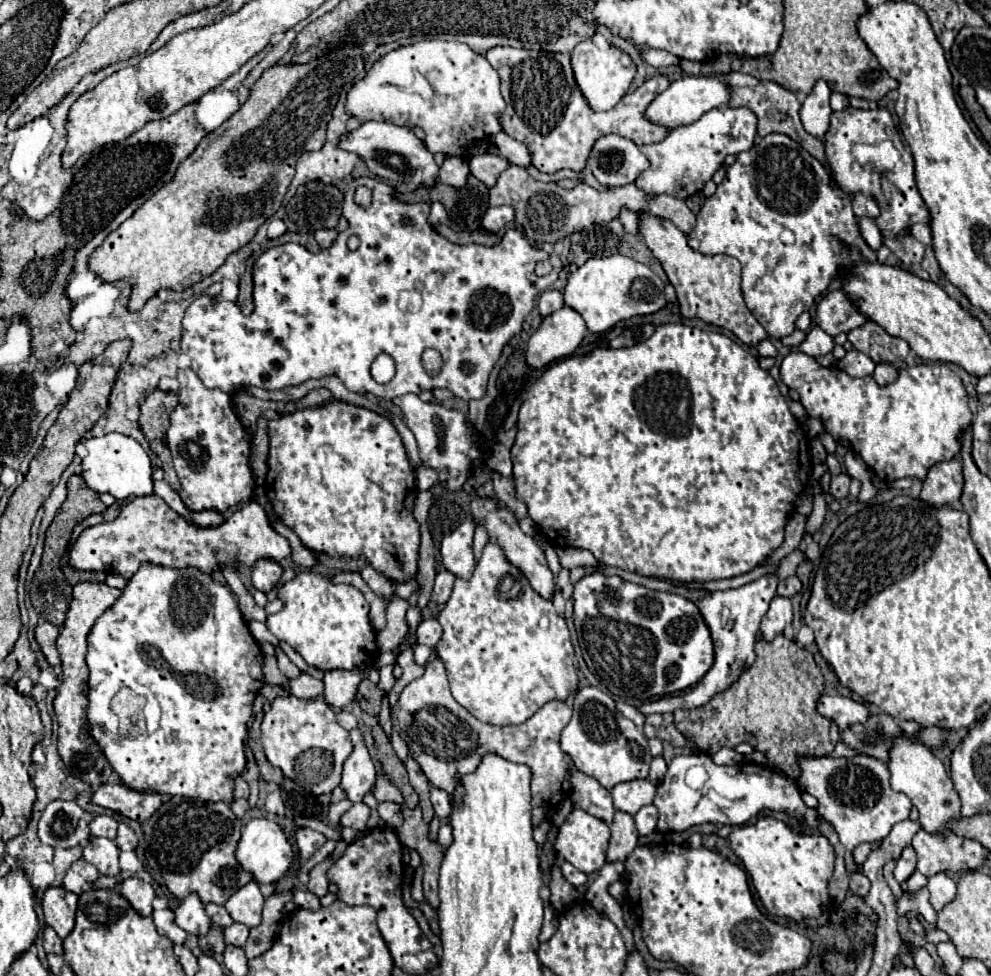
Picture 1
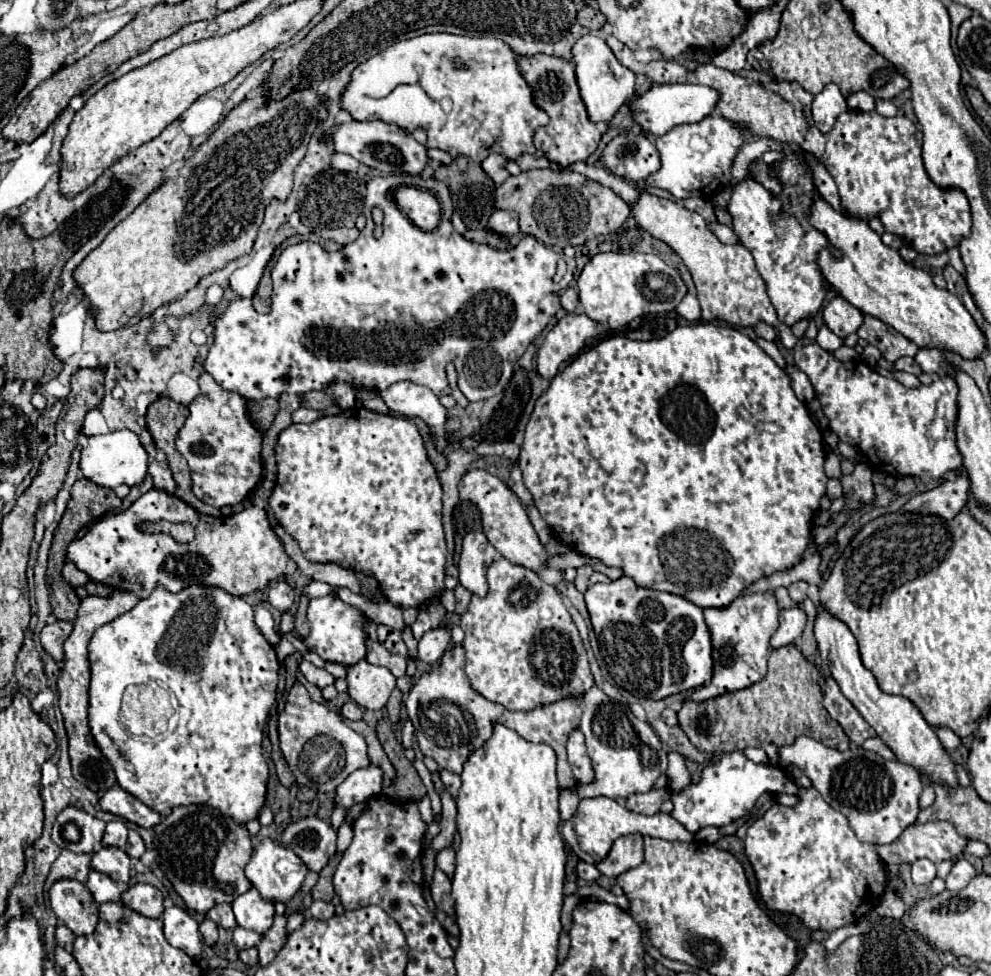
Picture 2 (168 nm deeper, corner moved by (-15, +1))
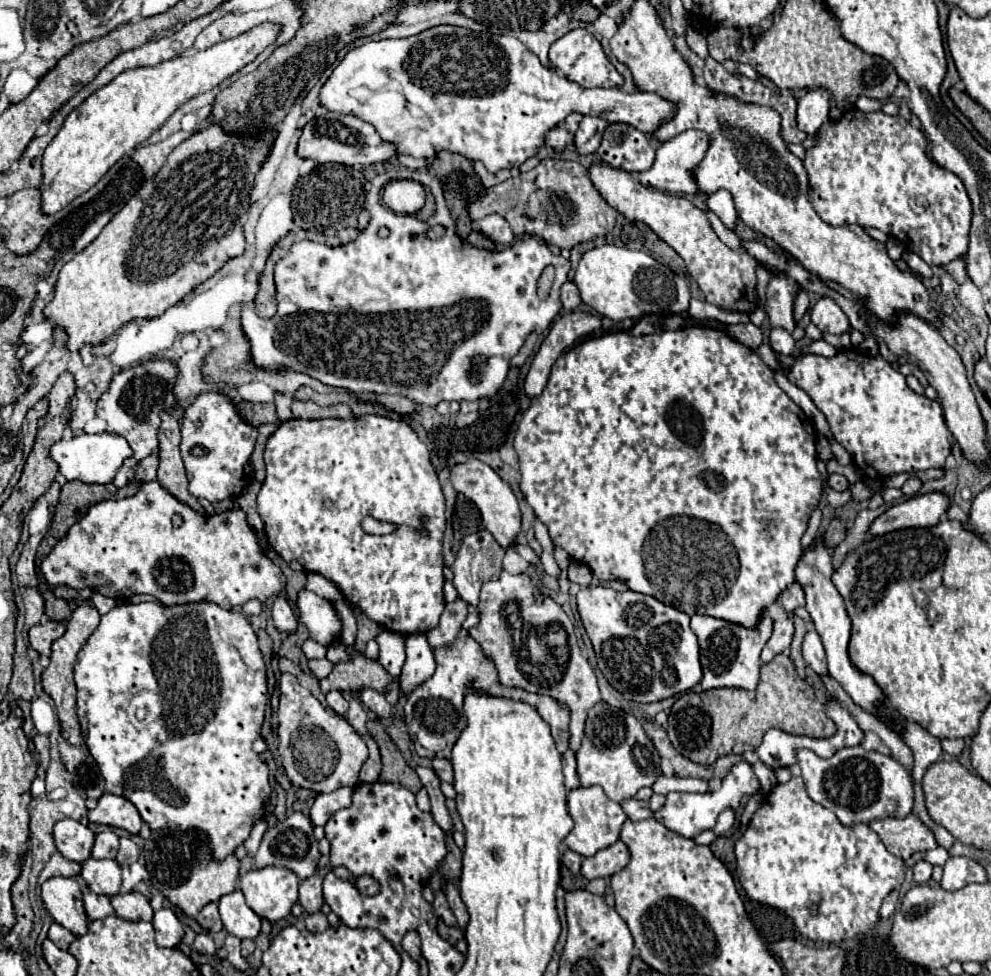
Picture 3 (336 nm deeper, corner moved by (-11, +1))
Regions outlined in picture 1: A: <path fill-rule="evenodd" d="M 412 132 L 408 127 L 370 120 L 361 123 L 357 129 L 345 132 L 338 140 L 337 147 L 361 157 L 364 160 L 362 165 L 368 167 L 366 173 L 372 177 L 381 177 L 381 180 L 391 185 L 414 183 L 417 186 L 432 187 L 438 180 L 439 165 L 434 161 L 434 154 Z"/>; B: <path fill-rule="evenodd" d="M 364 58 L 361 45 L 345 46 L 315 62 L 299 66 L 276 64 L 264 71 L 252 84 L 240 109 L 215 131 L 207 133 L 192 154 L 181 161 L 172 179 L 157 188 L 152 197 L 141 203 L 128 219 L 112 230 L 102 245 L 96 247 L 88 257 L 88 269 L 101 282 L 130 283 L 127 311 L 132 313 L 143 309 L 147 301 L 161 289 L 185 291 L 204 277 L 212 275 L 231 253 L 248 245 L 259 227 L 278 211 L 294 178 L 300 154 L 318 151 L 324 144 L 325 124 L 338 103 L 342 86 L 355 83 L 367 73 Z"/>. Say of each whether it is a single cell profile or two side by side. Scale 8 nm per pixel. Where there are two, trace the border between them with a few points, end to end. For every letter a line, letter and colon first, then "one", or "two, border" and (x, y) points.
A: one
B: one

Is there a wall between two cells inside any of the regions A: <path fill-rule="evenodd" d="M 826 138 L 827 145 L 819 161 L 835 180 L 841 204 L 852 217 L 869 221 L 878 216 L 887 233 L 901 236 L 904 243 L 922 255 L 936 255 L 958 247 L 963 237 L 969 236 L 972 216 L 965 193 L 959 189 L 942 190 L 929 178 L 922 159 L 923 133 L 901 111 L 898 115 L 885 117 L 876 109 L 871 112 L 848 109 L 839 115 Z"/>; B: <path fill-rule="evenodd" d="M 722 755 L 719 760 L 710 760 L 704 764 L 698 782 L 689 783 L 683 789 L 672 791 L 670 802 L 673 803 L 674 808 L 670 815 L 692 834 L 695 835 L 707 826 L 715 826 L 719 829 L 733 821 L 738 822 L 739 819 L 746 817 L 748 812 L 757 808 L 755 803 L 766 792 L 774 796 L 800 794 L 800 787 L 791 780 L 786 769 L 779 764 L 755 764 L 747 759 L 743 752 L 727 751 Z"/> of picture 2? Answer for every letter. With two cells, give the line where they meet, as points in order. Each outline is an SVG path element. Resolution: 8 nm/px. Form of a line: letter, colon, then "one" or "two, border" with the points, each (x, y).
A: one
B: one

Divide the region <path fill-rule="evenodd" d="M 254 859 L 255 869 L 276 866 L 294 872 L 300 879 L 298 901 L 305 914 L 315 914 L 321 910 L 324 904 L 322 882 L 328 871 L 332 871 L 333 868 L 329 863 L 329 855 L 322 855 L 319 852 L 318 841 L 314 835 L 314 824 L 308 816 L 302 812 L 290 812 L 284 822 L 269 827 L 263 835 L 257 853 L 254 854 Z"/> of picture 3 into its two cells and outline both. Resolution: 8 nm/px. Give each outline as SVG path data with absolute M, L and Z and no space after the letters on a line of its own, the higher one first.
M290 812L284 822L278 822L276 826L267 829L257 853L254 854L254 865L255 869L266 866L287 868L303 881L315 873L321 855L314 835L314 824L310 818L302 812Z
M321 855L315 873L300 881L298 901L305 910L305 914L315 914L321 910L321 906L324 904L322 882L328 871L332 871L332 869L331 863L329 863L329 855Z

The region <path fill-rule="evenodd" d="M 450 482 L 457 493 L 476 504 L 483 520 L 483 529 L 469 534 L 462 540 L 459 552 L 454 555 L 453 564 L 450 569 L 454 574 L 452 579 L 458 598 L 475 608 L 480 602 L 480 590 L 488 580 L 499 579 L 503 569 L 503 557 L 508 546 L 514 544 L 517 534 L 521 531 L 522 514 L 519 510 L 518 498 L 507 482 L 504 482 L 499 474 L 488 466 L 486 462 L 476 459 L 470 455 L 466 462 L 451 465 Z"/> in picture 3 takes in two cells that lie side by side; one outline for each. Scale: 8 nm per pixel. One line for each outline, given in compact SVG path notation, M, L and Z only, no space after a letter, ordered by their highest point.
M470 455L466 462L451 465L450 482L457 493L464 494L468 500L476 504L483 520L483 528L493 535L499 545L507 550L508 546L514 544L517 534L522 529L518 498L491 466L476 459L475 455Z
M484 528L465 536L460 547L459 552L454 555L453 564L450 566L454 574L452 582L457 589L458 598L467 603L469 608L475 608L480 602L480 590L483 584L488 580L499 579L502 574L504 570L502 562L506 549L499 545L493 535Z

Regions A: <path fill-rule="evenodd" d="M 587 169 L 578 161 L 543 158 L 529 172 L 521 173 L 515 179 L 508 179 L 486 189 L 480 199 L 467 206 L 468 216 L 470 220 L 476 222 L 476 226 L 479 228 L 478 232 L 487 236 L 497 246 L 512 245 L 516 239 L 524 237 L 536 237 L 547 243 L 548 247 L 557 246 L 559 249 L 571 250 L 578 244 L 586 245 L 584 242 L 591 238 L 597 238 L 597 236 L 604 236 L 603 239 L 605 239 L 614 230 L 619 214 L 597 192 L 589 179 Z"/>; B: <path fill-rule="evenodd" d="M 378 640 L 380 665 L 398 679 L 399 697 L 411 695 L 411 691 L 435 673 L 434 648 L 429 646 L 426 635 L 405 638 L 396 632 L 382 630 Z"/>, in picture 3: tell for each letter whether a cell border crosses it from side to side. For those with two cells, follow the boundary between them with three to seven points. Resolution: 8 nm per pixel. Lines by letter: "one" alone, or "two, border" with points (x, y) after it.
A: two, border (475, 221), (488, 213), (498, 213), (506, 221), (516, 238)
B: two, border (405, 638), (405, 658), (397, 677)

